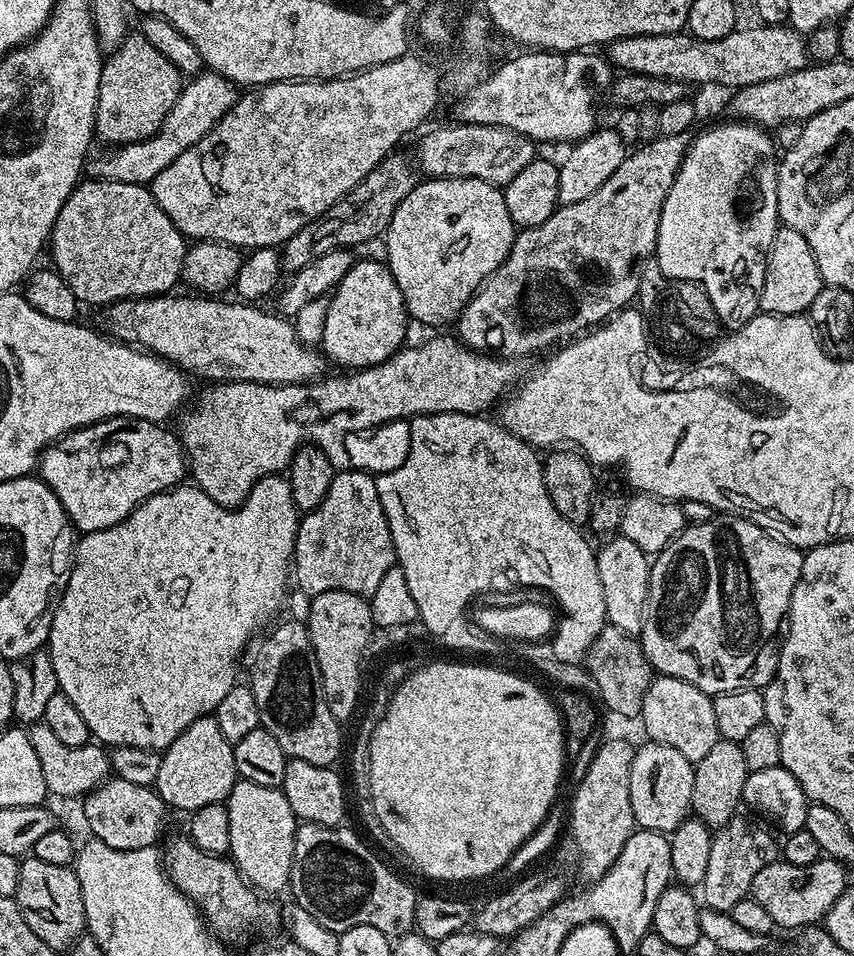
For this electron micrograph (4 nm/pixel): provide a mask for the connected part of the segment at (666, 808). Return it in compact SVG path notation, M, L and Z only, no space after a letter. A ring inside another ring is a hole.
M651 742L639 745L630 766L630 806L637 825L645 832L671 834L682 821L689 819L695 773L693 764L682 758L678 750Z

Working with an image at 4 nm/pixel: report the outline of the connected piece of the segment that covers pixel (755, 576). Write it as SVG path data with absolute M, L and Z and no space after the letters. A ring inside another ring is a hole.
M720 514L710 522L687 525L684 531L677 534L662 551L655 553L650 564L650 582L648 583L646 606L638 639L640 648L646 654L648 661L652 663L653 669L661 676L682 678L682 682L690 682L694 686L698 686L698 690L709 694L733 692L743 688L763 689L764 685L769 684L772 680L780 661L782 629L788 619L790 598L794 594L794 586L798 586L798 578L802 574L803 561L804 552L801 549L795 548L794 545L788 544L778 536L773 536L765 528L759 528L753 520L745 520L742 516Z

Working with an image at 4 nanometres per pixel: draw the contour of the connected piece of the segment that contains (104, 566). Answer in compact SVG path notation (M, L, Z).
M269 474L260 479L252 488L252 493L247 501L238 508L223 508L214 502L201 488L195 486L177 486L168 488L164 492L154 494L146 498L131 512L122 522L118 522L113 528L98 530L97 532L83 533L75 541L74 559L70 565L72 573L66 576L66 583L59 593L60 605L55 605L52 614L52 625L48 631L48 643L46 651L50 662L54 662L54 674L56 686L59 692L66 694L70 702L74 702L78 714L86 721L89 733L101 745L112 748L149 748L152 752L163 753L164 749L171 746L174 738L203 716L213 715L222 702L222 698L230 689L238 683L236 676L236 663L252 636L252 628L248 620L232 605L232 595L236 588L252 588L256 584L256 567L260 564L260 555L264 552L264 540L260 537L260 523L268 512L268 573L260 580L260 612L264 616L270 616L280 608L280 592L290 588L290 569L294 564L296 550L296 526L298 523L298 509L292 497L292 487L287 479L280 474Z

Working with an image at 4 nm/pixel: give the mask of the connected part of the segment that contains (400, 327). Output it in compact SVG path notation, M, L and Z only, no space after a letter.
M383 259L360 260L353 263L352 268L342 278L342 282L331 293L326 310L326 330L322 330L319 347L329 361L341 364L344 370L372 368L376 364L386 362L405 347L404 335L408 332L410 317L404 308L402 290L398 290L398 282L394 282L394 274Z

